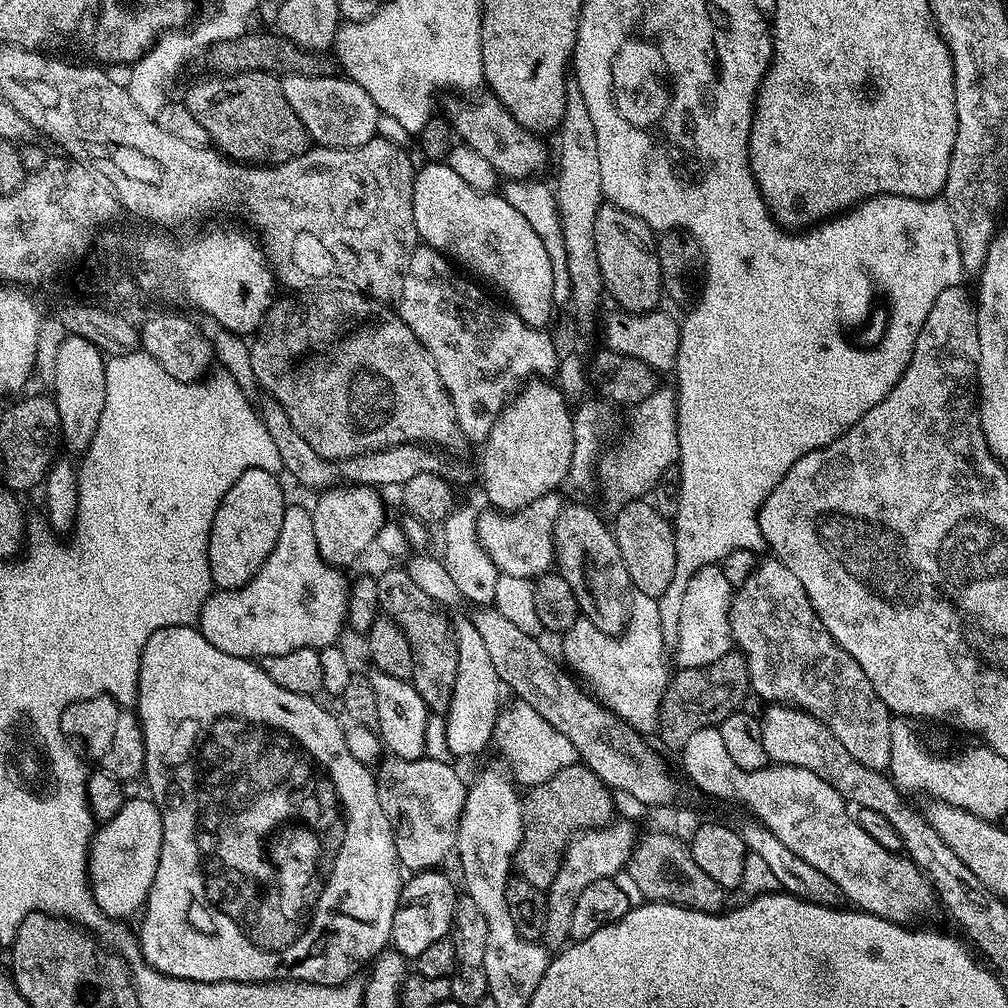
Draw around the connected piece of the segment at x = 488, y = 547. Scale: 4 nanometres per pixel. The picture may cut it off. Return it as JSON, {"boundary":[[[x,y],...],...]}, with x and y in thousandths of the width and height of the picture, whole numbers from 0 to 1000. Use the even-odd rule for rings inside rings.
{"boundary":[[[555,487],[547,488],[526,498],[526,502],[513,508],[501,510],[483,506],[484,508],[475,509],[472,524],[473,536],[496,569],[528,575],[539,571],[549,563],[552,555],[550,542],[552,514],[561,502],[561,497],[556,496],[556,491]]]}

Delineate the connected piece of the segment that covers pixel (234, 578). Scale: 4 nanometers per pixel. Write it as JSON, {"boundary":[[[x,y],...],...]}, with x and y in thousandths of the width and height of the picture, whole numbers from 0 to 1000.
{"boundary":[[[244,466],[220,494],[212,510],[206,535],[206,557],[211,580],[215,584],[238,583],[248,578],[252,569],[264,558],[276,526],[280,526],[280,510],[284,503],[282,488],[278,485],[275,469],[264,466]]]}

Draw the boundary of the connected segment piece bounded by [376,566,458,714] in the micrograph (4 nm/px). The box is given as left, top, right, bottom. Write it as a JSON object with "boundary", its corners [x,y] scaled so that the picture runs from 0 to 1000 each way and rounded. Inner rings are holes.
{"boundary":[[[400,563],[376,568],[373,580],[377,607],[391,616],[399,629],[403,629],[403,637],[407,637],[407,649],[411,649],[411,669],[407,678],[419,688],[419,696],[426,707],[443,707],[450,688],[450,673],[454,673],[454,641],[449,616],[444,616],[445,608],[427,593]]]}

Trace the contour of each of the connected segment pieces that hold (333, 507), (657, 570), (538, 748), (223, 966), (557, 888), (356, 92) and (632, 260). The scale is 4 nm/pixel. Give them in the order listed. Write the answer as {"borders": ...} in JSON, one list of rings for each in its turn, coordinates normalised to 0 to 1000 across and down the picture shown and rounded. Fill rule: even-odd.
{"borders":[[[[330,482],[324,486],[318,487],[313,496],[313,501],[309,501],[308,509],[310,512],[310,521],[312,522],[312,538],[315,538],[317,553],[330,563],[338,565],[344,564],[344,560],[349,560],[361,547],[365,540],[370,541],[373,537],[373,531],[383,519],[381,513],[381,500],[377,497],[378,489],[371,484],[360,482]]],[[[632,494],[618,500],[610,509],[609,531],[613,538],[613,546],[617,550],[617,558],[621,558],[621,565],[626,582],[639,591],[653,592],[659,588],[661,581],[671,568],[671,530],[665,516],[653,508],[650,501],[639,494]]],[[[513,694],[505,701],[503,699],[492,713],[489,737],[494,740],[499,752],[507,757],[504,762],[509,773],[522,782],[544,775],[554,764],[573,754],[569,740],[560,728],[550,724],[525,697]]],[[[178,619],[168,623],[159,623],[145,637],[145,641],[139,650],[139,664],[137,665],[137,681],[133,691],[135,698],[135,710],[137,723],[140,732],[143,734],[143,762],[141,774],[147,777],[146,789],[159,802],[161,813],[161,839],[160,850],[157,851],[157,863],[153,867],[152,878],[149,879],[146,893],[141,900],[139,913],[139,925],[137,921],[137,936],[139,947],[143,953],[157,962],[162,968],[172,968],[182,972],[191,972],[192,974],[248,974],[249,976],[264,976],[267,974],[277,974],[279,972],[292,972],[300,976],[341,976],[344,972],[350,971],[353,964],[360,965],[373,951],[373,947],[382,943],[386,939],[389,932],[389,920],[391,919],[391,903],[395,899],[397,882],[399,880],[399,862],[397,852],[391,839],[391,827],[387,815],[383,812],[383,804],[379,804],[379,796],[375,796],[375,784],[373,783],[373,772],[370,763],[364,762],[351,747],[345,743],[345,734],[341,731],[341,726],[337,723],[337,718],[308,690],[300,688],[288,688],[288,685],[280,685],[276,677],[268,677],[264,669],[258,664],[257,658],[249,655],[241,655],[235,651],[224,649],[216,645],[216,641],[208,641],[204,633],[199,629],[197,622]]],[[[611,812],[599,821],[587,821],[564,833],[554,867],[548,878],[542,882],[544,902],[538,933],[545,941],[556,942],[564,936],[565,910],[569,907],[569,898],[573,896],[577,883],[581,883],[581,879],[586,879],[588,875],[614,870],[614,865],[616,868],[622,862],[625,847],[631,842],[631,821],[632,818],[628,814]]],[[[329,74],[283,75],[278,79],[280,93],[306,131],[307,140],[318,147],[354,147],[374,134],[373,123],[379,112],[351,80]]],[[[602,200],[596,202],[593,208],[593,216],[589,216],[589,248],[593,252],[593,264],[599,277],[602,293],[607,293],[612,307],[625,310],[646,310],[657,298],[655,285],[655,265],[653,264],[653,252],[651,251],[651,238],[648,227],[637,216],[617,208],[613,204]]]]}

